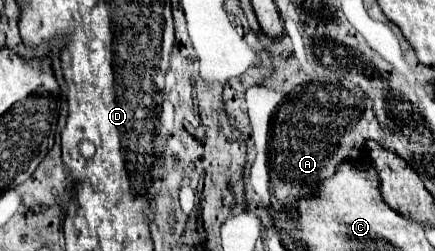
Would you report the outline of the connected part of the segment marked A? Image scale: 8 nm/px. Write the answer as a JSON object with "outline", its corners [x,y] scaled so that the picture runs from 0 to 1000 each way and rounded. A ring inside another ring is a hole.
{"outline":[[[738,307],[683,315],[655,394],[632,426],[618,490],[614,657],[623,753],[646,841],[674,865],[678,801],[724,785],[729,737],[770,697],[789,641],[821,641],[821,610],[844,594],[844,562],[880,578],[880,538],[871,482],[862,474],[853,394],[816,331],[798,315],[756,323]],[[738,498],[743,530],[729,530]]]}

